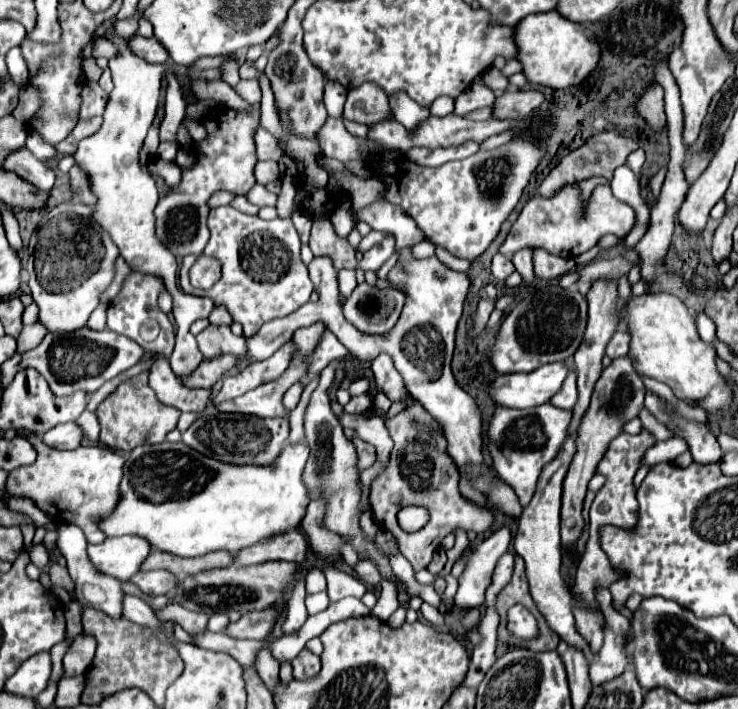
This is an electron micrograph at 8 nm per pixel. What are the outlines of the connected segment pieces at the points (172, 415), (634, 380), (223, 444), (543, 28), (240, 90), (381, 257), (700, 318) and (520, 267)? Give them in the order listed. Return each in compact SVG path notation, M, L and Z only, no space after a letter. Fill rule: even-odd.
M141 372L139 376L117 386L117 390L109 394L105 402L97 408L97 418L101 424L99 440L105 446L119 448L125 452L133 450L137 444L159 444L165 440L167 432L171 432L177 426L179 416L181 412L177 408L165 406L153 396L153 390L147 384L147 372Z
M629 356L615 358L601 374L601 378L595 384L593 396L591 396L591 406L579 426L579 438L577 438L577 454L569 466L569 472L563 482L563 506L561 506L561 542L563 550L571 550L571 546L579 540L583 532L583 498L587 494L587 484L595 474L595 468L601 460L601 452L607 450L609 442L621 434L623 424L631 418L637 416L637 412L643 408L643 396L645 396L645 386L641 376L633 368L633 360Z
M215 412L215 418L211 418L211 416L197 418L183 432L183 442L189 448L193 448L209 458L227 462L227 464L275 464L287 436L289 436L289 418L287 416L261 418L261 416Z
M555 10L525 16L525 20L519 20L519 24L513 26L513 42L517 46L515 60L523 64L523 74L527 82L551 88L567 88L581 84L597 66L601 52L591 28L571 22Z
M239 80L239 84L233 90L249 104L261 102L261 88L259 88L257 80Z
M393 236L383 238L381 244L375 244L369 252L363 254L363 260L359 262L361 270L373 270L373 272L377 272L379 266L383 266L383 262L393 254L393 248L395 248Z
M697 312L695 314L695 324L697 324L697 334L701 336L701 340L705 344L711 344L711 348L715 348L715 324L713 320L707 316L707 314L701 314Z
M523 248L521 252L515 252L515 254L513 254L513 258L511 258L511 262L515 264L515 270L523 276L525 284L531 284L531 282L533 282L533 278L535 278L531 256L533 256L533 250Z

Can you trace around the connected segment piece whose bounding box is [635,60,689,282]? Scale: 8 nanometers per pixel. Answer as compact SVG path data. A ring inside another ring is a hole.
M665 60L657 62L655 80L665 90L665 114L667 114L667 136L669 136L669 146L671 146L671 162L667 166L667 176L665 176L663 188L661 188L661 194L659 194L655 206L651 208L649 228L647 228L645 236L639 240L639 244L635 246L635 250L637 250L639 258L641 258L641 264L639 264L641 266L641 274L643 274L643 280L647 280L647 282L655 280L657 270L659 270L659 266L665 260L667 248L671 244L671 234L673 234L673 228L675 228L675 214L679 212L679 208L681 208L681 204L685 200L687 188L689 188L687 180L685 180L685 174L683 174L685 144L683 144L683 138L681 138L681 132L683 132L683 112L681 112L681 102L679 102L679 88L677 88L677 82L673 80L673 74L669 72L669 66L667 66Z

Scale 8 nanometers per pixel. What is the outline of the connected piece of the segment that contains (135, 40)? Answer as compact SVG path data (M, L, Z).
M139 34L129 38L129 50L135 56L141 56L143 60L149 60L151 64L165 64L169 60L169 54L155 38L143 38Z

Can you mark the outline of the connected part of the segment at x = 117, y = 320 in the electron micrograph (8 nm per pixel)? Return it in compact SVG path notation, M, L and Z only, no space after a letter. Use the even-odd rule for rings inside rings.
M131 272L125 282L121 292L115 296L107 310L107 328L113 332L127 336L135 340L145 352L151 354L161 354L161 356L171 356L173 346L175 346L175 330L167 314L163 314L157 306L157 296L159 292L165 290L165 284L159 276L153 274L143 274L143 272Z

